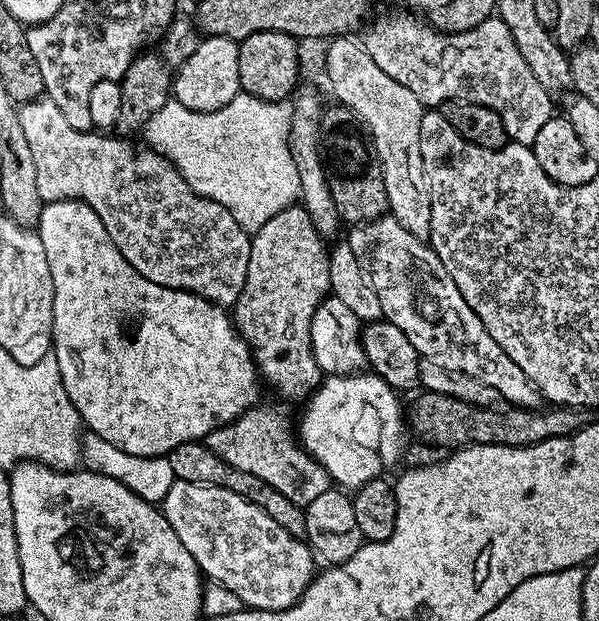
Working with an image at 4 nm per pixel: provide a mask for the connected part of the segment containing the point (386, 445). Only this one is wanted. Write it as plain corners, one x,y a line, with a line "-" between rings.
371,372
354,374
330,374
321,381
307,399
308,407
298,422
298,441
309,456
328,474
340,488
359,488
370,480
381,477
404,454
404,430
406,434
406,410
400,407
401,395
386,384
384,378

